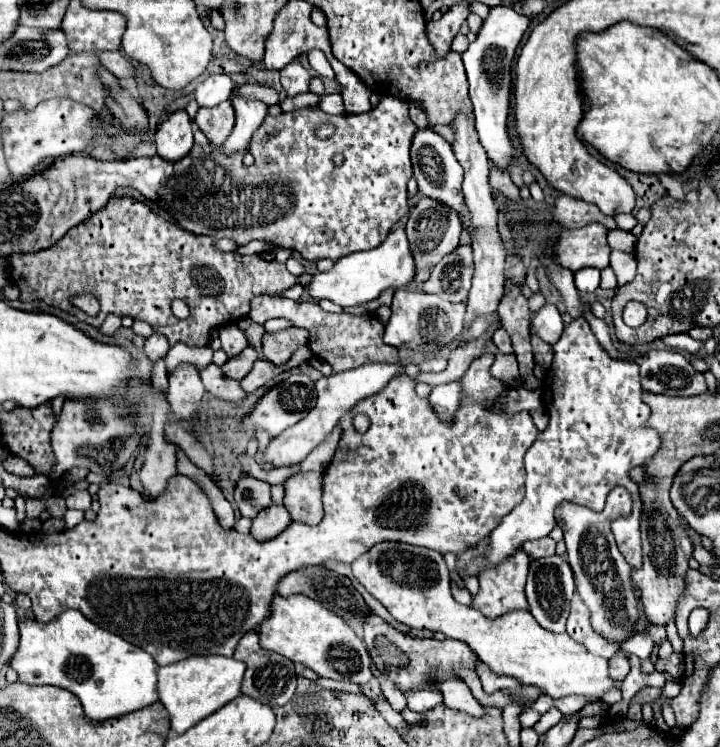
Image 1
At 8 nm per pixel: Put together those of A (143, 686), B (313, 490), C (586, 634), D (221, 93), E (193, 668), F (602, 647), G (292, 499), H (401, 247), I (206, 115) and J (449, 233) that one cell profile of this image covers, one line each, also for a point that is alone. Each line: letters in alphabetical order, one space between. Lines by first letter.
A
B G
C F
D
E
H
I
J

